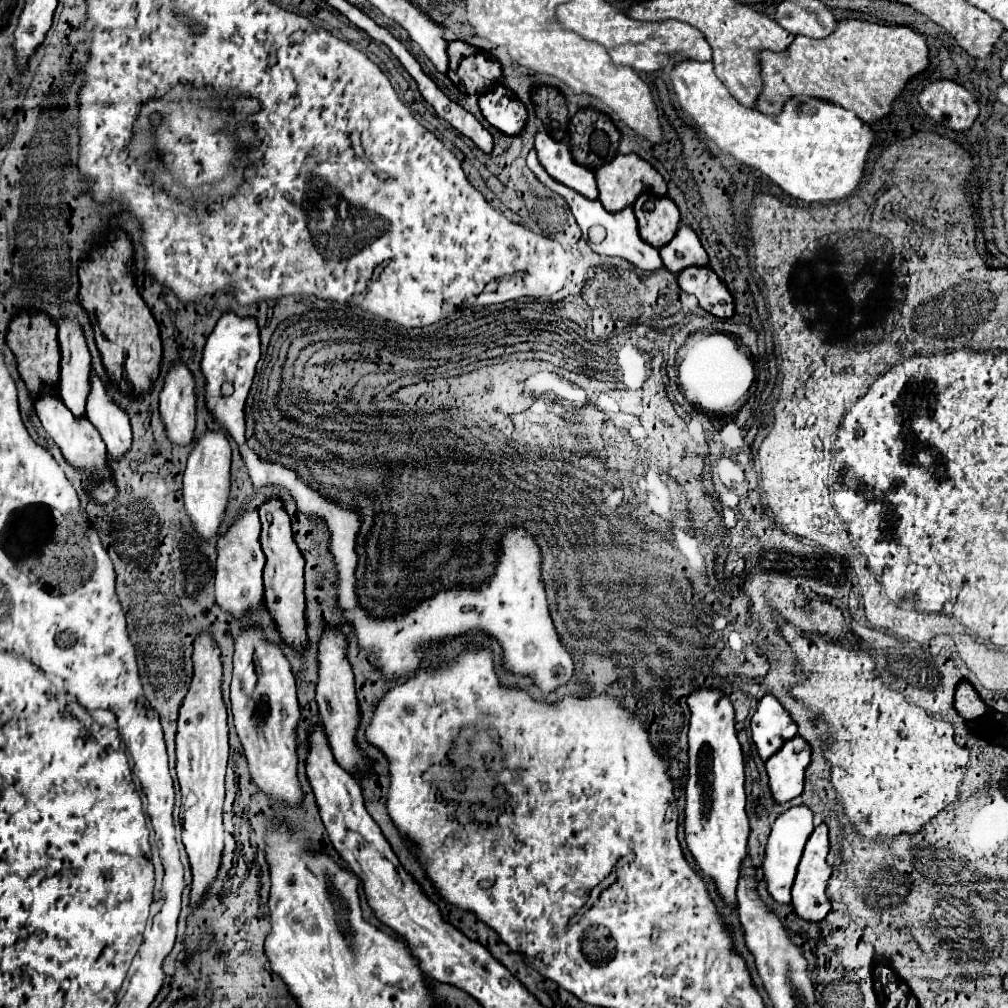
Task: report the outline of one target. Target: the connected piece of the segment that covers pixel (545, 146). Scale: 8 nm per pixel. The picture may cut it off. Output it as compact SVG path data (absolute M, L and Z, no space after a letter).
M536 133L536 153L542 167L556 181L582 193L584 197L592 197L592 199L598 197L594 173L584 165L576 165L572 151L566 143L558 143L546 133Z

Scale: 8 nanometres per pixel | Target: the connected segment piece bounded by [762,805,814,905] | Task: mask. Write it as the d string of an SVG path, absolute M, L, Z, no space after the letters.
M804 805L790 807L788 811L784 811L774 821L768 843L766 843L764 863L762 863L764 877L766 877L766 883L768 883L768 893L772 895L774 901L784 903L784 905L790 903L790 889L792 889L792 883L794 883L794 877L796 877L796 867L800 863L804 845L806 845L812 831L814 831L814 827L812 827L812 811L808 807L804 807Z

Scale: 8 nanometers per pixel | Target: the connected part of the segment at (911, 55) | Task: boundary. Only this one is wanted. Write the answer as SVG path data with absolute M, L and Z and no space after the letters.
M848 17L836 21L836 29L824 39L810 39L804 35L796 35L794 41L780 53L764 49L758 61L762 73L762 91L756 99L758 111L774 115L778 113L786 97L812 95L854 111L864 123L874 123L876 119L882 119L890 113L892 101L904 89L906 81L928 67L928 47L924 37L906 25L878 25L874 21Z

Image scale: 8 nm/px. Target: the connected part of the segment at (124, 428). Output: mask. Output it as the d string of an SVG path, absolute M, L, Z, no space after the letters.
M92 371L92 377L94 381L90 389L90 401L86 405L86 417L98 429L112 459L120 461L130 451L132 427L130 427L128 415L106 395L104 385L94 375L94 371Z

